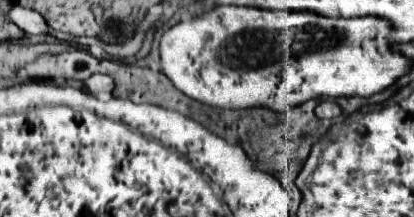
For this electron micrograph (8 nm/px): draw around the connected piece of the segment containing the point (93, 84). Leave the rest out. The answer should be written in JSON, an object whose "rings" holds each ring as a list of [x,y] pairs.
{"rings":[[[97,73],[97,75],[91,75],[87,81],[85,81],[85,85],[87,85],[87,89],[89,89],[89,93],[93,93],[93,95],[103,95],[103,93],[111,93],[113,91],[113,87],[115,87],[115,81],[109,77],[109,75],[101,75],[101,73]]]}

